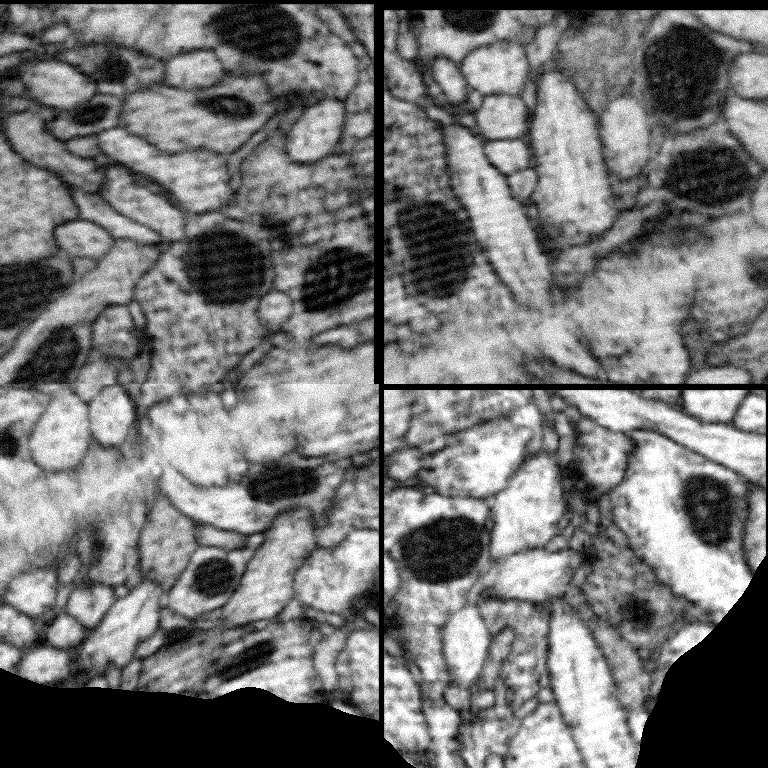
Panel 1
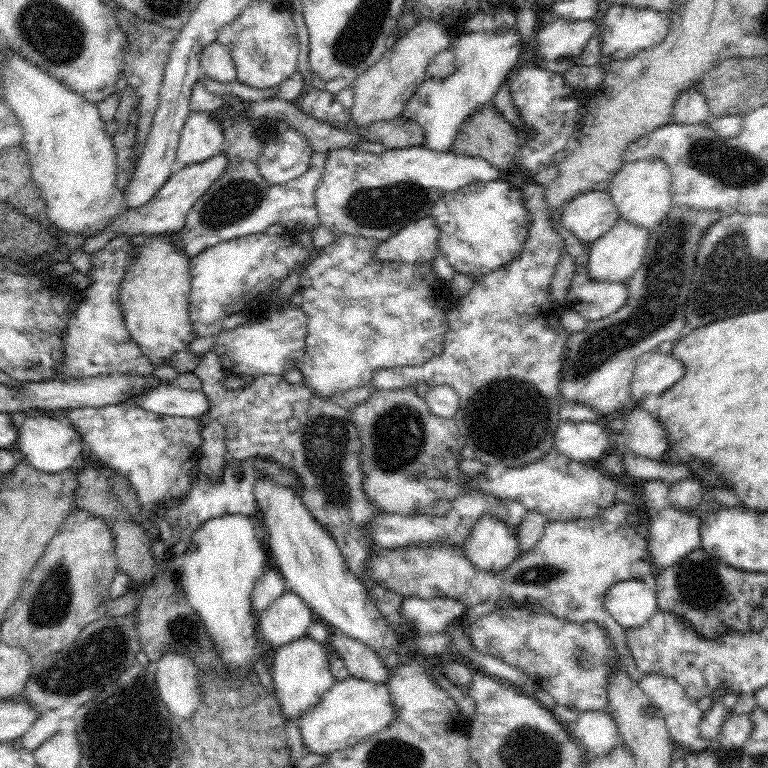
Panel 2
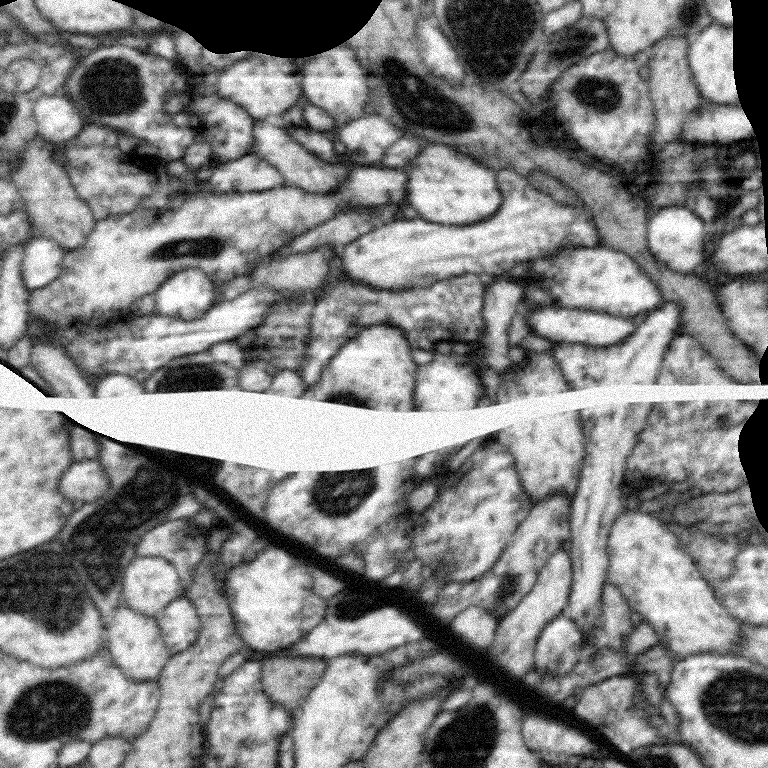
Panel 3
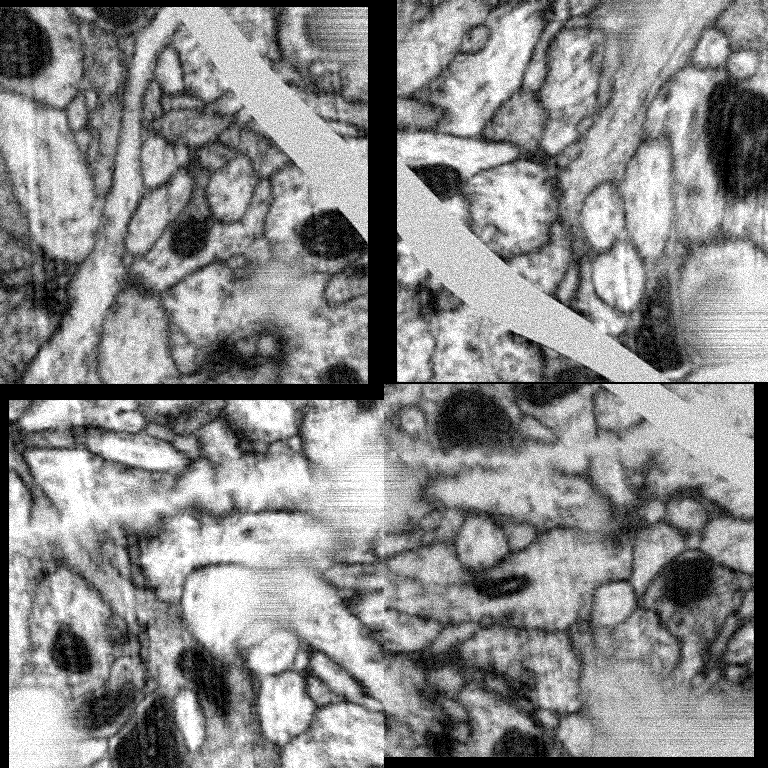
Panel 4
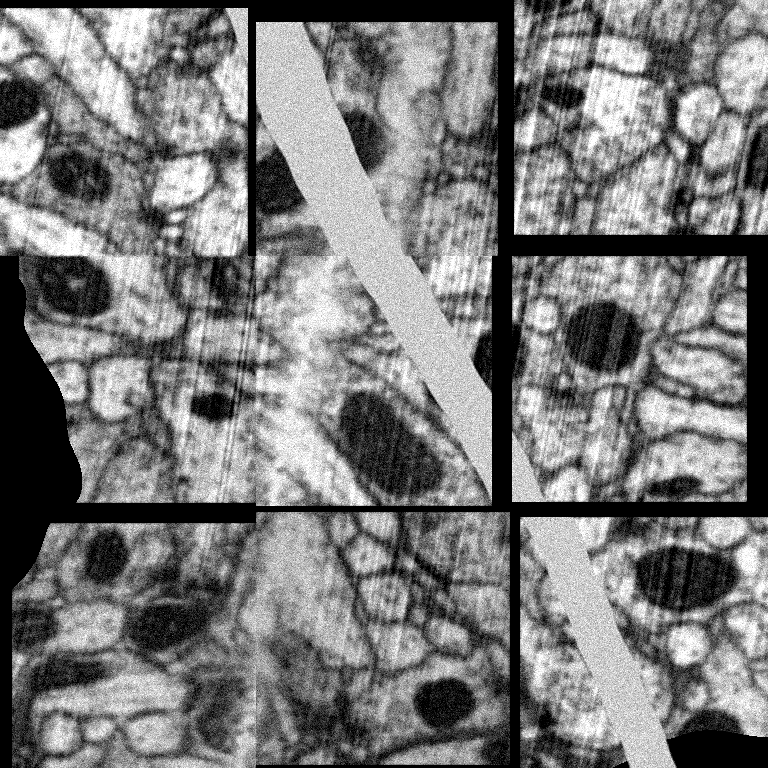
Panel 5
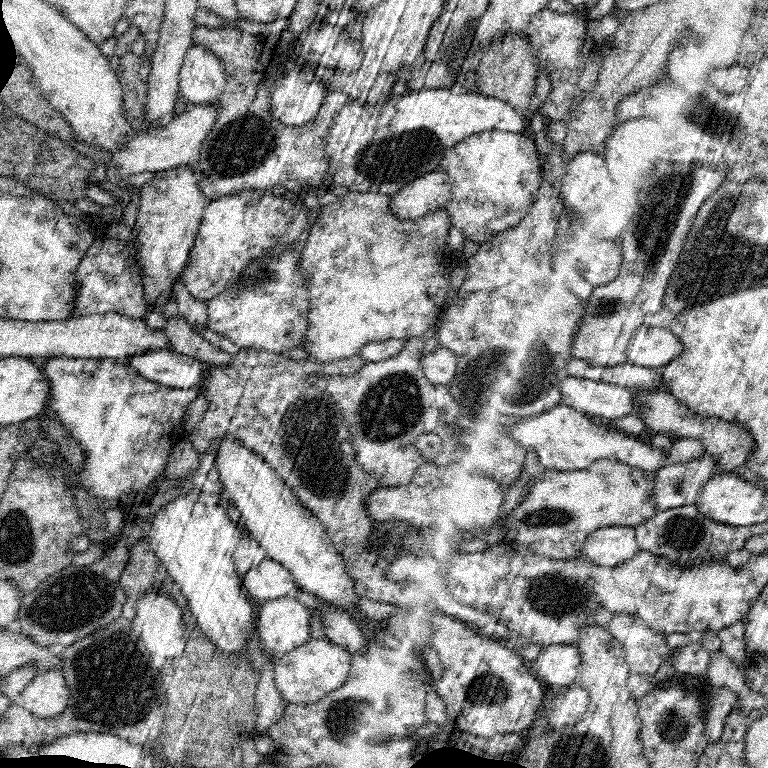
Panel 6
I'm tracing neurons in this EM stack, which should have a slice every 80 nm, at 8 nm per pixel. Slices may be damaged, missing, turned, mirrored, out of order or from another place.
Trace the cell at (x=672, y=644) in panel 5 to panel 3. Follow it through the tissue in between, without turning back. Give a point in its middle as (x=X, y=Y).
(x=55, y=118)

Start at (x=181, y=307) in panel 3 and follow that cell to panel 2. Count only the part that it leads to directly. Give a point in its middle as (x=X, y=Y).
(x=494, y=543)

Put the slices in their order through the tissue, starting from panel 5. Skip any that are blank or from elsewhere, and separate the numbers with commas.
5, 1, 6, 2, 4, 3

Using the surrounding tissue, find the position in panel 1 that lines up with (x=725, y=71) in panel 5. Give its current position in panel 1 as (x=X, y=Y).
(x=77, y=450)

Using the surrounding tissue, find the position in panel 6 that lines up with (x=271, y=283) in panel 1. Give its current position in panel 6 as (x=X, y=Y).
(x=455, y=385)

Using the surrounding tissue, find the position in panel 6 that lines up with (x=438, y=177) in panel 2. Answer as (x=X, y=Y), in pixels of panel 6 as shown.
(x=452, y=127)

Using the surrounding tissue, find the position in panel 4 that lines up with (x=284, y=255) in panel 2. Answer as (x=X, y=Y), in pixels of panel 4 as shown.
(x=247, y=295)

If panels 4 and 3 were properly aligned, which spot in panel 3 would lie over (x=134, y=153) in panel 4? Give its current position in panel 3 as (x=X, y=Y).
(x=586, y=647)

